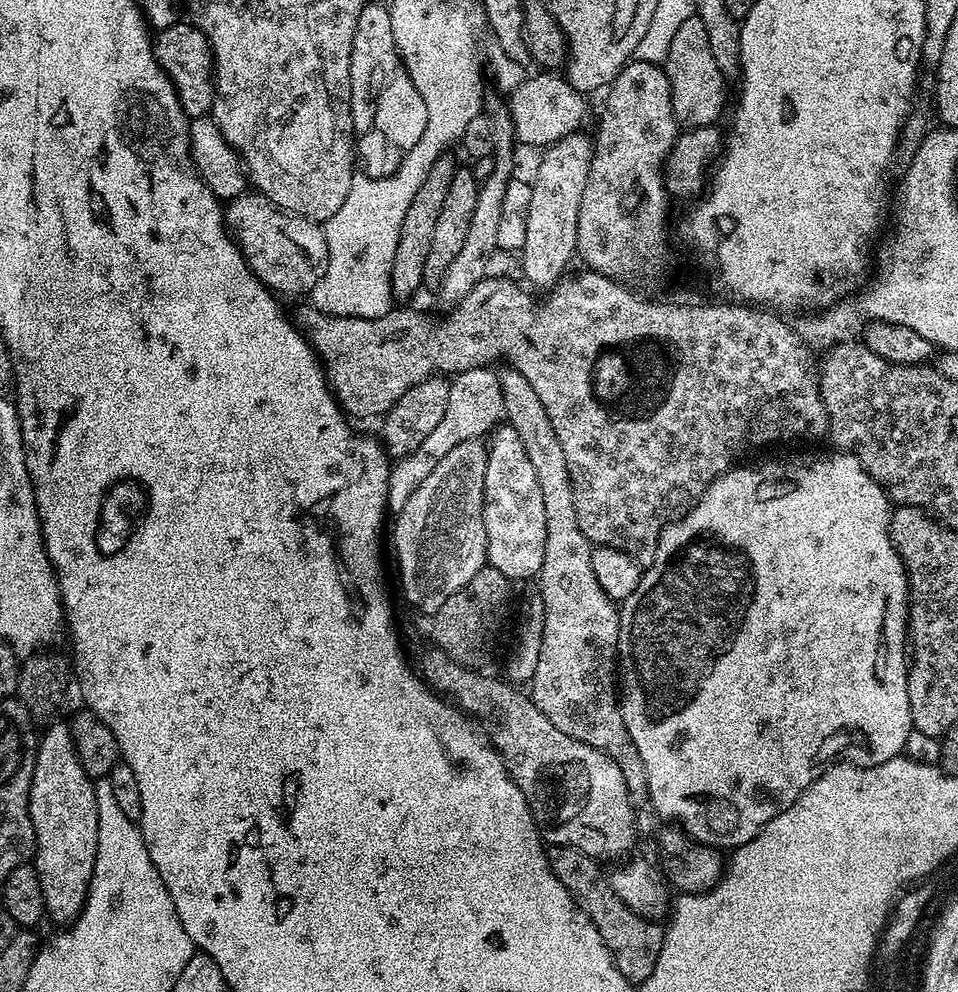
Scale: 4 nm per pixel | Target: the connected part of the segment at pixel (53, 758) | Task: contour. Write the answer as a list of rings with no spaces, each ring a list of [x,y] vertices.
[[[52,722],[43,729],[38,740],[34,778],[30,782],[28,809],[30,822],[34,826],[36,850],[34,867],[38,882],[42,882],[42,898],[47,919],[57,920],[60,926],[67,926],[79,916],[88,897],[90,878],[94,874],[94,858],[98,850],[98,830],[102,827],[100,804],[96,801],[96,788],[93,777],[86,774],[82,762],[76,753],[71,727],[67,723]]]

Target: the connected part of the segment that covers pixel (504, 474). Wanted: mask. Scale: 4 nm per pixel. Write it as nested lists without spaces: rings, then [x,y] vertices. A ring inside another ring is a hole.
[[[511,425],[497,427],[491,433],[490,439],[484,479],[484,525],[487,530],[489,565],[501,570],[514,582],[530,577],[533,579],[539,575],[545,560],[548,537],[545,502],[537,471]]]

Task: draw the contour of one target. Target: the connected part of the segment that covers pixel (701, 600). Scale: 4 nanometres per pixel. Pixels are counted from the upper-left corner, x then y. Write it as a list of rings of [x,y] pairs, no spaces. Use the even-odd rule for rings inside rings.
[[[839,450],[824,452],[821,456],[804,456],[801,460],[772,460],[769,464],[760,464],[757,468],[733,467],[719,475],[715,481],[700,495],[691,507],[679,518],[673,519],[660,532],[660,539],[656,541],[652,565],[643,569],[638,590],[630,594],[630,598],[623,601],[620,608],[620,650],[618,653],[618,699],[620,712],[624,715],[624,725],[642,758],[644,779],[646,781],[646,796],[652,800],[652,808],[664,820],[676,819],[681,829],[687,832],[699,844],[710,844],[721,850],[735,850],[766,827],[778,814],[782,814],[796,801],[811,784],[819,778],[820,773],[833,762],[843,758],[853,764],[881,764],[890,758],[901,755],[908,744],[908,735],[913,735],[912,711],[908,697],[909,657],[906,655],[908,638],[908,605],[910,603],[910,585],[904,564],[898,556],[894,560],[856,560],[856,540],[848,544],[848,512],[852,512],[852,520],[856,520],[856,492],[848,492],[848,464],[856,463],[856,457]]]

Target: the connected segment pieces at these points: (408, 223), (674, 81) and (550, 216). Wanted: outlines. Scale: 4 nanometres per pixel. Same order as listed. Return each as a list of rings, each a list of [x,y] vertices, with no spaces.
[[[451,155],[440,156],[426,176],[426,182],[418,188],[414,202],[410,202],[410,210],[406,210],[406,218],[402,218],[402,230],[398,238],[398,250],[392,263],[392,295],[397,301],[408,302],[426,280],[430,258],[430,246],[434,246],[434,229],[438,227],[438,214],[442,214],[442,202],[446,202],[446,192],[450,190],[452,179],[458,167]]]
[[[689,15],[679,26],[670,44],[666,71],[672,87],[672,109],[676,115],[677,125],[688,130],[715,125],[716,119],[724,112],[726,78],[718,70],[714,62],[714,54],[710,54],[706,26],[700,21],[699,16]]]
[[[584,132],[572,133],[558,143],[549,145],[543,152],[544,158],[539,162],[535,178],[531,181],[530,210],[527,211],[527,230],[524,247],[521,251],[522,270],[531,287],[550,290],[563,279],[565,268],[577,253],[578,210],[581,208],[582,194],[585,193],[589,170],[594,159],[594,142]]]

